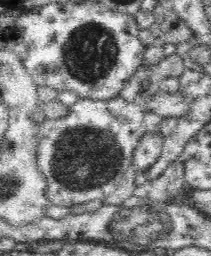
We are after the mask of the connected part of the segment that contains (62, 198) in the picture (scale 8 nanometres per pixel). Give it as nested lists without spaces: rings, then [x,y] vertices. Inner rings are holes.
[[[110,97],[108,100],[90,100],[80,98],[69,108],[69,112],[66,116],[58,119],[45,119],[42,123],[37,124],[40,127],[40,134],[42,134],[42,140],[40,140],[40,146],[38,148],[38,162],[40,163],[40,169],[44,171],[44,175],[49,183],[49,198],[54,205],[62,205],[65,207],[76,206],[76,204],[84,204],[84,202],[90,202],[90,200],[104,200],[106,199],[123,180],[125,172],[130,168],[133,159],[134,151],[138,146],[140,140],[147,133],[144,124],[145,107],[141,103],[130,103],[123,98]]]

